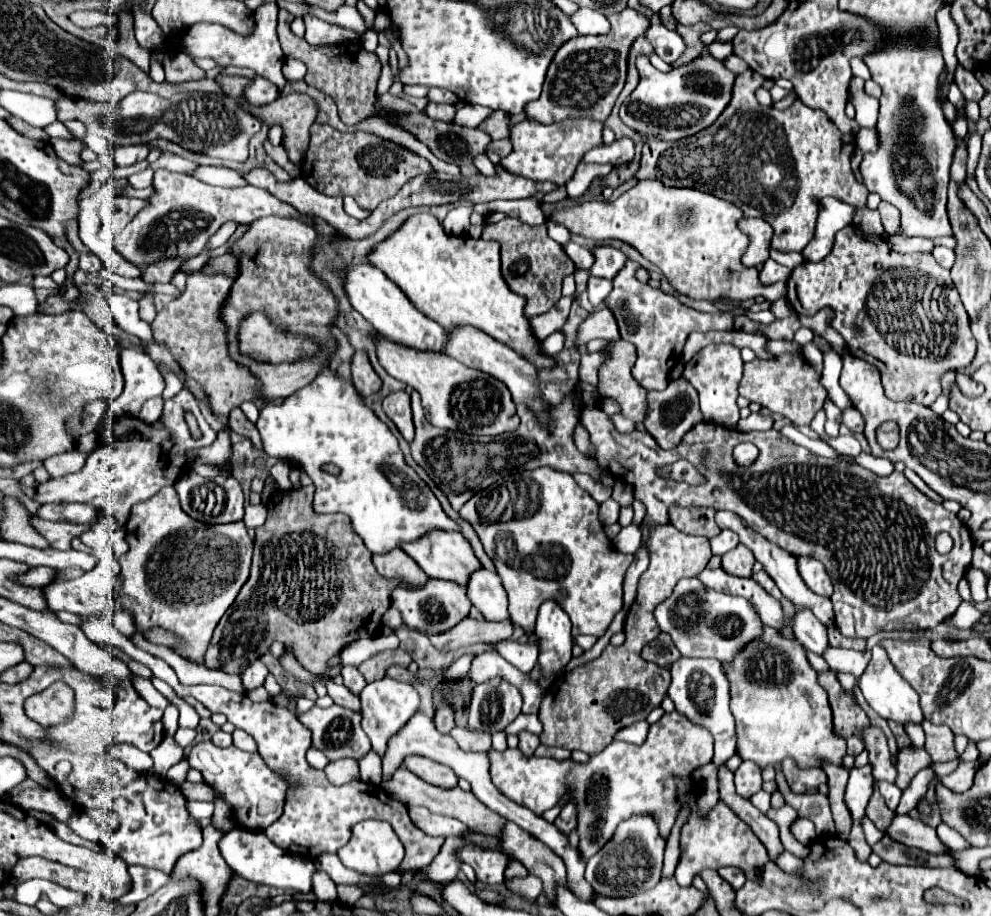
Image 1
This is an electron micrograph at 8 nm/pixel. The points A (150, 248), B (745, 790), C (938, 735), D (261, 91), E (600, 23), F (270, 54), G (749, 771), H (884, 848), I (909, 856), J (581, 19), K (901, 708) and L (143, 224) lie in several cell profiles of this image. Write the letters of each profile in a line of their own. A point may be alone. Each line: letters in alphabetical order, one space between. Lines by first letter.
A L
B G
C
D
E J
F
H I
K

